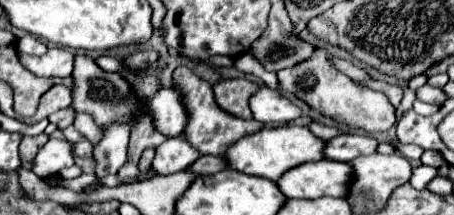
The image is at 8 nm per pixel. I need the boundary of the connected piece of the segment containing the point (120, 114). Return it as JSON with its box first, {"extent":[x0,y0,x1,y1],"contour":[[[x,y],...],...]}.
{"extent":[72,53,168,179],"contour":[[[76,53],[72,77],[74,77],[74,103],[72,103],[72,107],[76,111],[92,115],[94,123],[98,127],[102,127],[102,129],[106,129],[106,127],[110,127],[114,123],[122,123],[122,125],[130,123],[132,125],[130,145],[128,145],[128,159],[120,167],[118,175],[120,175],[120,179],[124,179],[124,177],[136,177],[138,175],[136,173],[136,165],[138,165],[138,159],[140,159],[142,151],[148,149],[148,147],[162,145],[168,139],[166,135],[162,135],[160,131],[156,131],[156,127],[152,123],[150,105],[148,103],[140,103],[140,97],[132,91],[132,85],[120,73],[106,73],[106,71],[102,71],[94,63],[94,59],[90,55]]]}

